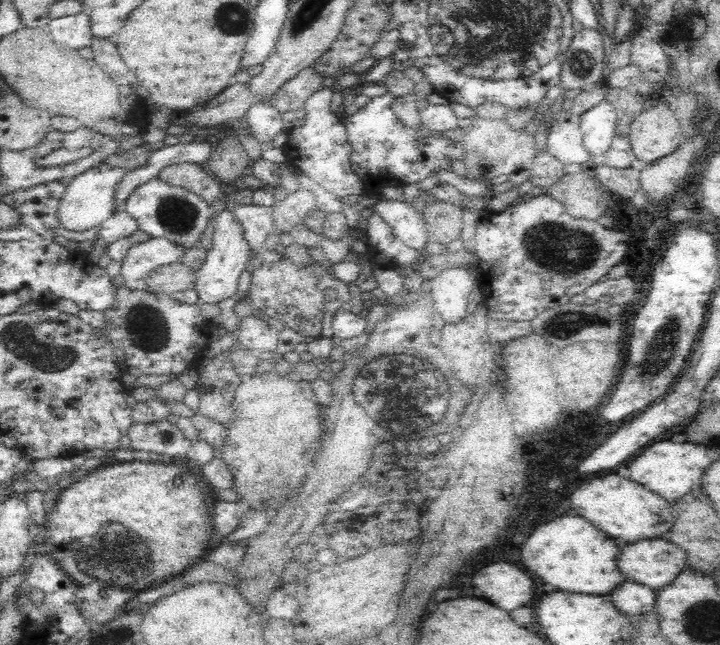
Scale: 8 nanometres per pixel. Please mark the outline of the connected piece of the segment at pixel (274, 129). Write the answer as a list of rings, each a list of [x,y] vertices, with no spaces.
[[[254,103],[247,112],[248,133],[265,147],[271,146],[276,134],[284,130],[283,117],[272,103]]]

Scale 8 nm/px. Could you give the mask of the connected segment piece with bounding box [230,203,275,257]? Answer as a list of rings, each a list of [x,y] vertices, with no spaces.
[[[252,203],[236,205],[230,211],[233,217],[244,227],[244,238],[251,246],[253,254],[261,257],[266,251],[267,236],[275,232],[273,209]]]

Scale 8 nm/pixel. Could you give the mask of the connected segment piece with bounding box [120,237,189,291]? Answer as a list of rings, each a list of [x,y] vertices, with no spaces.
[[[152,238],[130,247],[122,260],[120,274],[130,289],[148,291],[144,280],[155,268],[180,261],[188,247],[180,247],[168,238]]]

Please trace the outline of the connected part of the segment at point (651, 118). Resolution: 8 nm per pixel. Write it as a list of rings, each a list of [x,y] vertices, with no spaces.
[[[664,99],[651,102],[650,108],[640,115],[636,115],[630,126],[628,137],[631,140],[635,158],[650,164],[650,162],[656,162],[656,160],[672,154],[684,141],[681,130],[680,120],[676,118],[674,110],[669,107]]]

